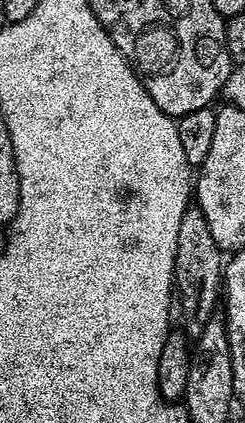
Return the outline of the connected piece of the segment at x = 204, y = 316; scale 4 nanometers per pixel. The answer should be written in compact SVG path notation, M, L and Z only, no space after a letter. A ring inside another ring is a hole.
M195 205L189 206L179 221L179 241L175 245L173 281L183 304L180 326L190 340L196 341L203 333L203 325L215 317L213 309L218 308L223 295L223 252L217 246L211 229L207 229L207 217Z

